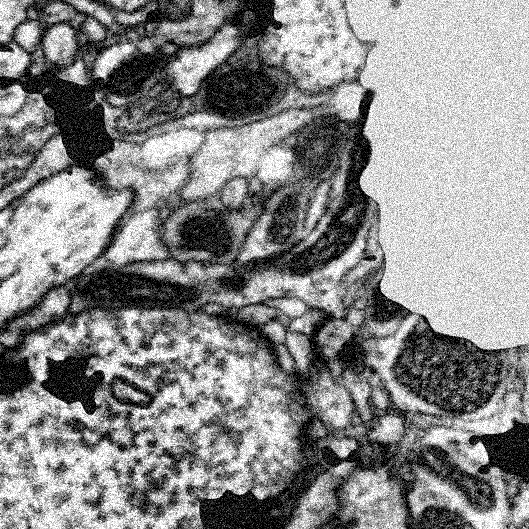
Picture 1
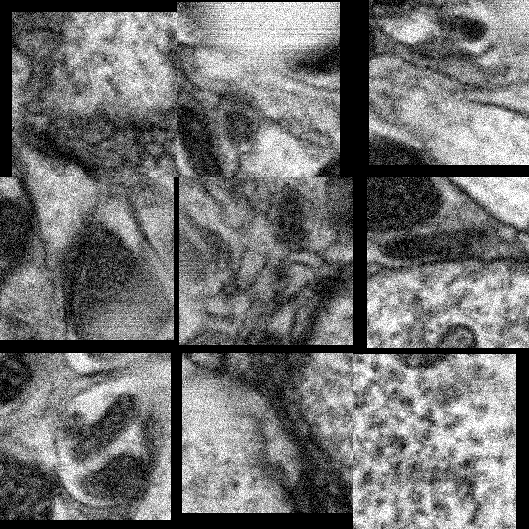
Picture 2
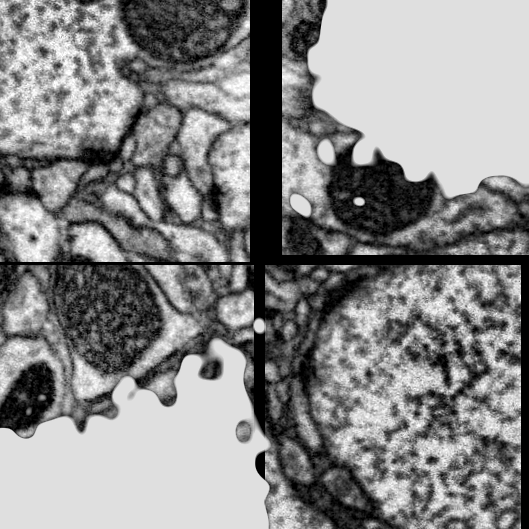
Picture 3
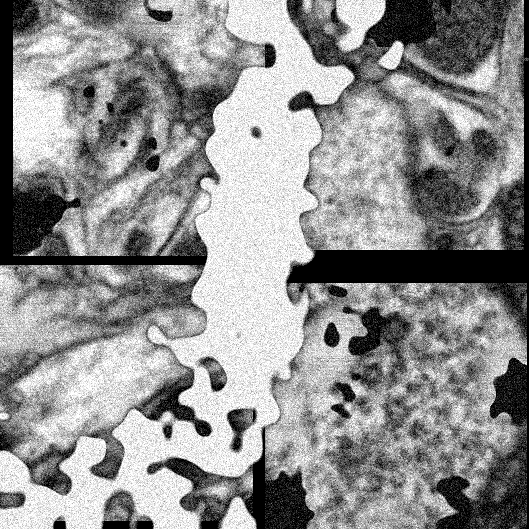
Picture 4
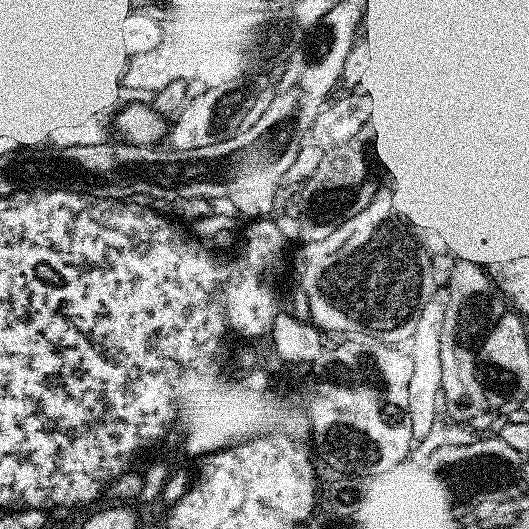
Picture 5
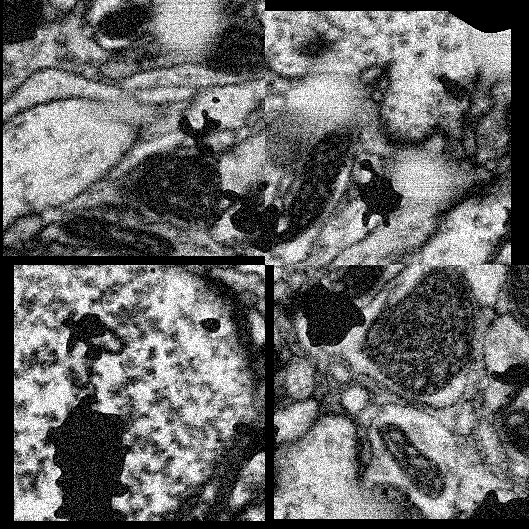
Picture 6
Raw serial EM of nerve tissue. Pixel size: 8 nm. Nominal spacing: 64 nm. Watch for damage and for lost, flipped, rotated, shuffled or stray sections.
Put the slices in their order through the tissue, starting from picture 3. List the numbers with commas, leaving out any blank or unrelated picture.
3, 4, 2, 6, 1, 5

